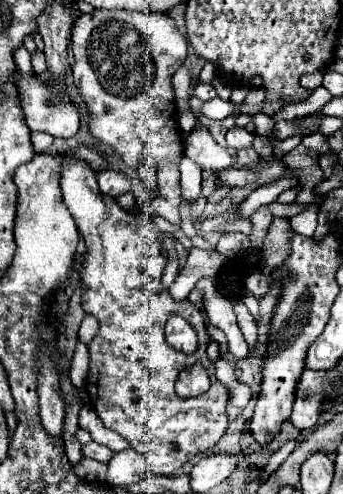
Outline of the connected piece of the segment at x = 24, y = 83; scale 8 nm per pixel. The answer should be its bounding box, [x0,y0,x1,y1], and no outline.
[17,74,79,138]

